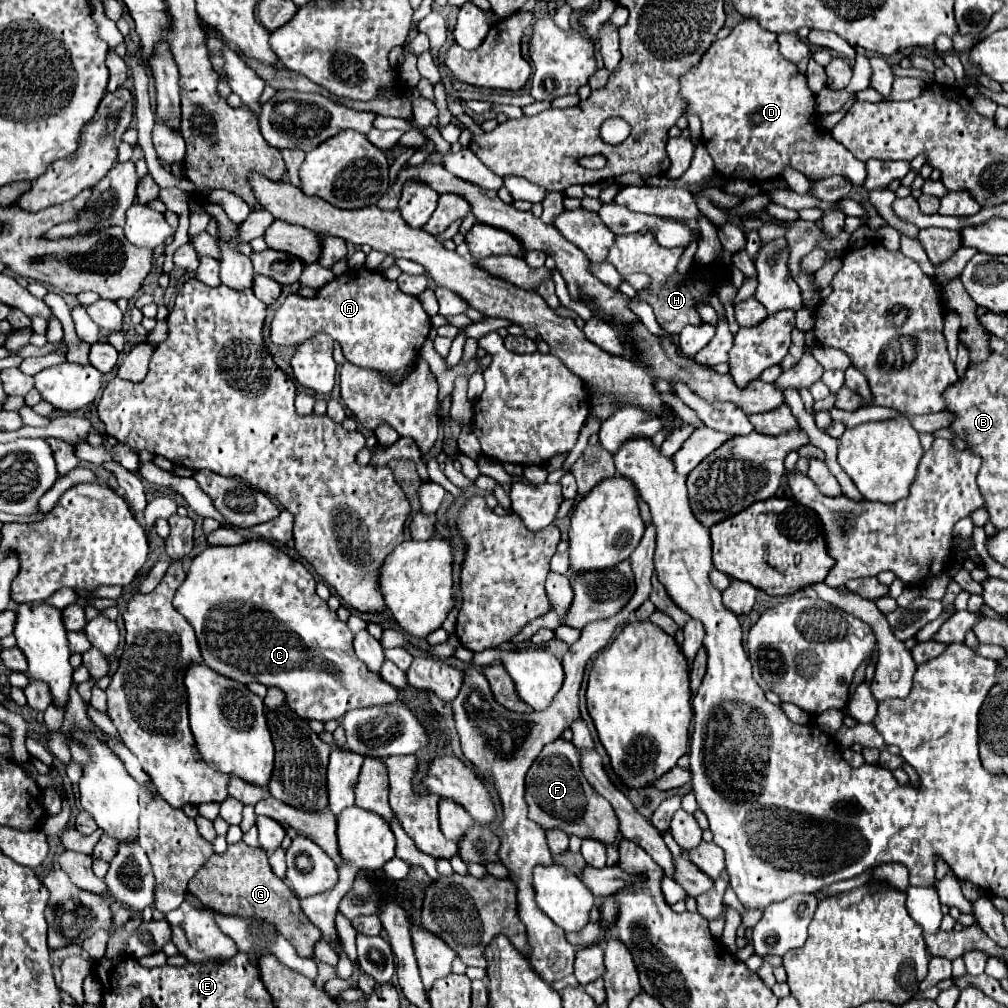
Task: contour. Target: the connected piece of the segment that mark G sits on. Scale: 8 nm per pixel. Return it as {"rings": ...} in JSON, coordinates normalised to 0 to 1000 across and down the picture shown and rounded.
{"rings":[[[237,835],[227,839],[223,847],[211,847],[203,861],[197,861],[197,865],[188,873],[188,885],[195,889],[203,901],[209,901],[217,907],[257,911],[271,917],[273,923],[291,937],[299,950],[311,950],[311,940],[318,933],[318,923],[311,919],[299,905],[293,885],[269,865],[265,847],[261,843]]]}

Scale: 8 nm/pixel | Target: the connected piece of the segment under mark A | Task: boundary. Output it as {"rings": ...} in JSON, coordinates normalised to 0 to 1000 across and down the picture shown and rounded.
{"rings":[[[356,266],[334,274],[313,296],[287,292],[269,319],[269,337],[275,343],[297,343],[313,329],[322,329],[338,341],[340,353],[348,361],[398,381],[412,365],[426,327],[428,317],[414,296],[400,292],[394,280],[384,278],[380,272]]]}

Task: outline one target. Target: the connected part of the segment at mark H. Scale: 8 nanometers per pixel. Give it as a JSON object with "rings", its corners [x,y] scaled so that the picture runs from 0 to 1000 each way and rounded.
{"rings":[[[628,230],[628,232],[612,234],[610,242],[604,246],[604,254],[602,254],[602,260],[608,262],[616,274],[622,274],[628,270],[638,270],[646,276],[644,284],[638,286],[632,294],[648,306],[654,323],[664,333],[672,333],[676,329],[676,325],[682,321],[697,321],[697,317],[691,310],[691,304],[703,302],[701,294],[689,286],[689,270],[678,278],[668,276],[678,250],[680,250],[680,246],[658,246],[656,242],[652,242],[650,232],[646,232],[646,230],[640,230],[640,232]]]}

